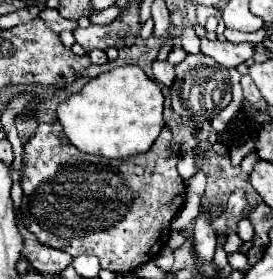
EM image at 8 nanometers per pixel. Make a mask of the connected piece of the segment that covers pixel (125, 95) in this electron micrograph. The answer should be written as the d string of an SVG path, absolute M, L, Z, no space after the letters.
M125 64L91 78L79 92L61 102L57 120L69 142L81 152L105 158L129 158L149 150L163 130L163 94L139 66Z

